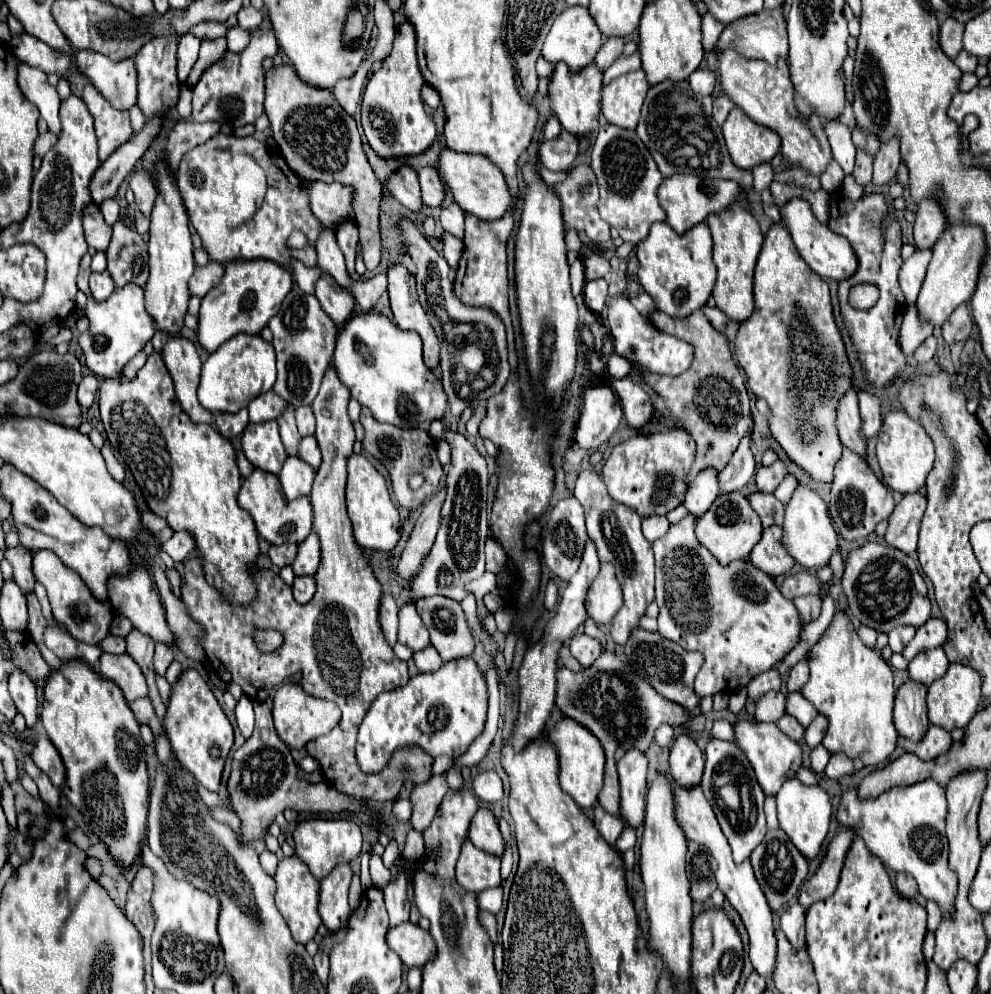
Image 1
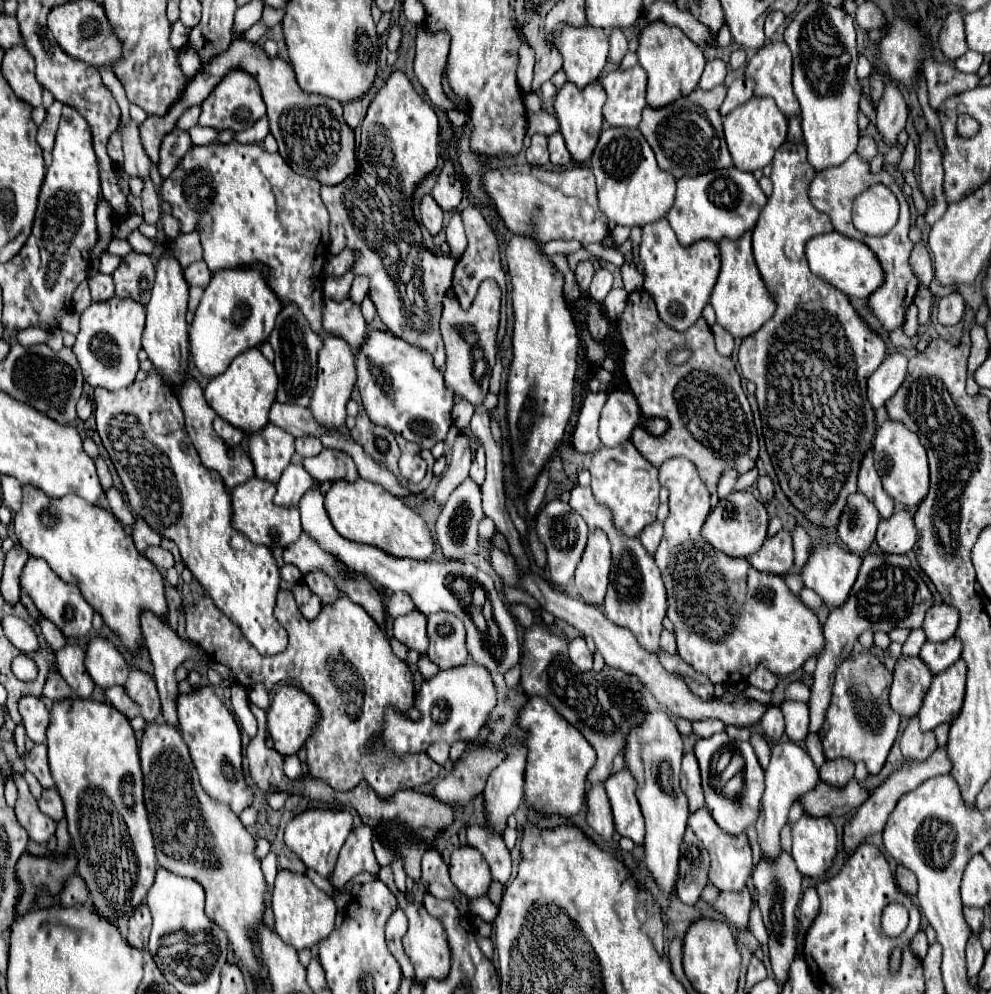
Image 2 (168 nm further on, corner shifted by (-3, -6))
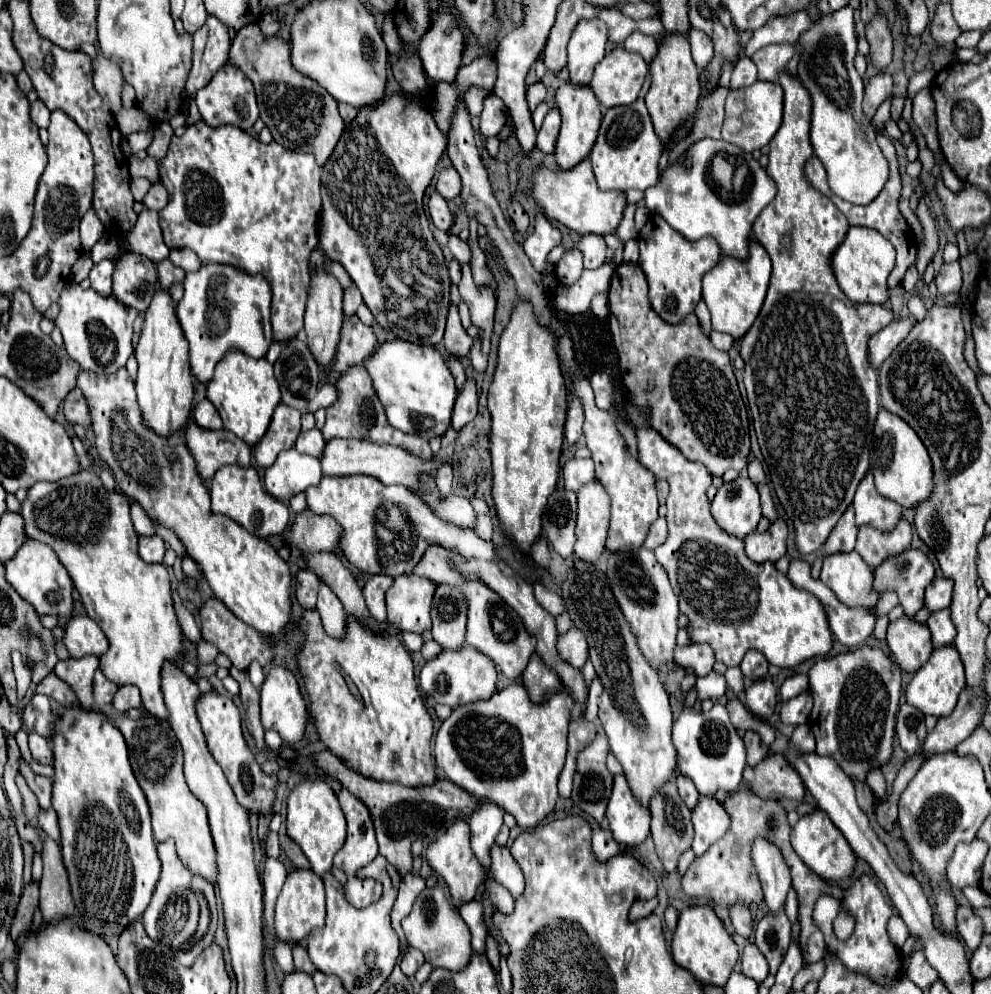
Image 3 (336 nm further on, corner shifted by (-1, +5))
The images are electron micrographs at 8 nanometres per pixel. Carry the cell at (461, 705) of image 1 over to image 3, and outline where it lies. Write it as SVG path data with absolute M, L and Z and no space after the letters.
M463 645L463 649L457 649L455 653L441 651L435 659L427 661L421 669L419 679L421 679L421 689L427 695L435 697L437 703L459 707L471 701L491 697L497 683L497 671L495 671L495 665L489 661L489 657L485 657L477 649L471 649L469 645Z

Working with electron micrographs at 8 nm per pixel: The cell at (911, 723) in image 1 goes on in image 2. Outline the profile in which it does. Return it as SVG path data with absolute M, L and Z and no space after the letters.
M899 658L893 672L891 708L899 716L911 720L917 716L923 698L931 686L933 674L919 658Z

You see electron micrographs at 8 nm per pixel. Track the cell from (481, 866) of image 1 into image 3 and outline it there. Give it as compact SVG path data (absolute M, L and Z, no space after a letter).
M463 819L455 821L443 835L439 835L435 841L431 841L429 843L429 849L425 853L425 859L427 859L429 867L431 867L431 871L435 875L443 877L443 881L447 883L455 907L461 907L463 903L475 899L477 889L479 889L479 885L483 881L483 867L477 861L475 853L471 851L471 845L469 845L469 825L467 825L467 821L463 821Z

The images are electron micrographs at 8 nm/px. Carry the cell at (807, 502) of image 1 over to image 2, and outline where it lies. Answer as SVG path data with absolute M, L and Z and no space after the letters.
M819 542L801 572L807 588L815 590L829 606L839 606L847 600L857 578L861 556L847 552L839 544Z

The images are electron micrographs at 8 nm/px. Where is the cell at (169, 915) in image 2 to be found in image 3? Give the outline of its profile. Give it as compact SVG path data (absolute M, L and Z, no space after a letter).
M173 841L157 843L157 851L159 851L159 859L161 859L161 877L159 877L159 883L153 891L151 903L141 917L145 931L151 939L157 937L157 921L159 921L163 909L167 907L167 901L177 891L185 891L191 883L191 877L193 877L193 873L179 861Z

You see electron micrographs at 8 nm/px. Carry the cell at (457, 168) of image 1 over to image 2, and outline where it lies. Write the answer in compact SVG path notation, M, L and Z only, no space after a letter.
M533 166L495 168L481 176L481 184L495 212L513 234L531 232L543 244L549 240L577 240L583 246L603 242L609 236L607 218L597 208L593 172L585 166L563 172L549 172Z

